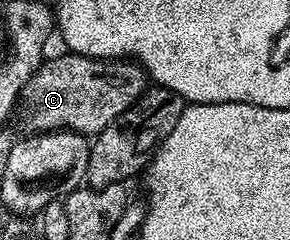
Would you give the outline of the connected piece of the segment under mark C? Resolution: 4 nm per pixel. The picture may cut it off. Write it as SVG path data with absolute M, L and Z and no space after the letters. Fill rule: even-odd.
M62 52L56 58L43 61L30 78L22 90L18 115L30 132L72 130L97 136L135 105L147 89L148 75L133 60L85 58L82 54Z

